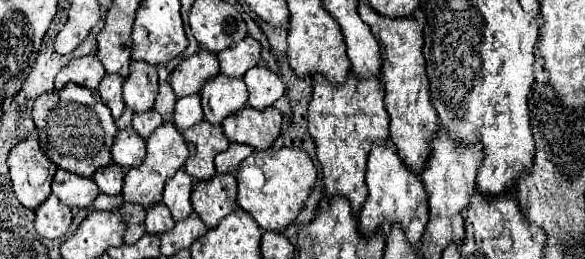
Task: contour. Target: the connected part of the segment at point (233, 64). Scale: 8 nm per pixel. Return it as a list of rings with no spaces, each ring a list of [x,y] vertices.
[[[246,36],[236,46],[222,50],[218,54],[218,60],[220,60],[220,70],[224,76],[242,78],[246,70],[254,68],[260,62],[260,42],[254,40],[252,36]]]

